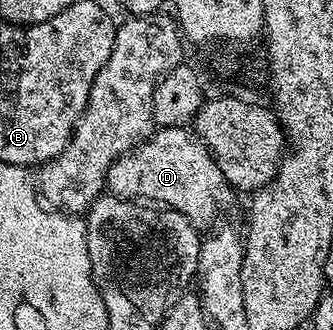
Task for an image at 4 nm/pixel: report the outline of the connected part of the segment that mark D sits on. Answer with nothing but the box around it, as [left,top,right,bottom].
[106,128,226,228]

